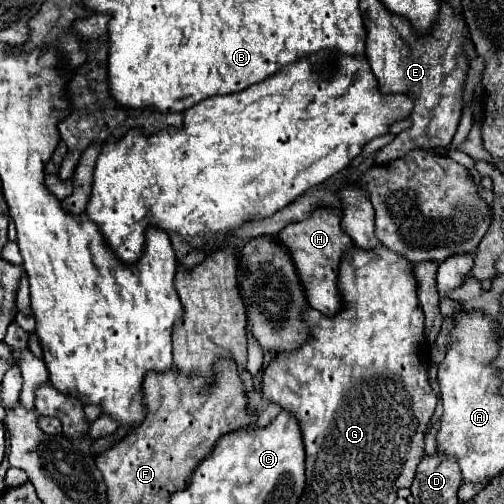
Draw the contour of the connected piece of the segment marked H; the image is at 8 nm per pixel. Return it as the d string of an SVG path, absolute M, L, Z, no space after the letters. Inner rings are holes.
M340 208L316 210L310 218L296 224L288 224L278 234L282 236L282 240L286 240L286 244L290 244L290 252L294 252L294 264L298 264L298 274L302 276L302 286L306 288L308 304L324 316L334 316L344 308L344 300L338 290L338 266L342 254L352 248L352 240L340 228L340 212Z

